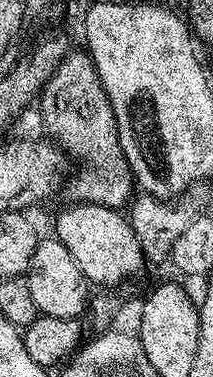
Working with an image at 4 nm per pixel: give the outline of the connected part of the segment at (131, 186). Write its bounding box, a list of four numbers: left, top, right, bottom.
[40,53,135,210]

